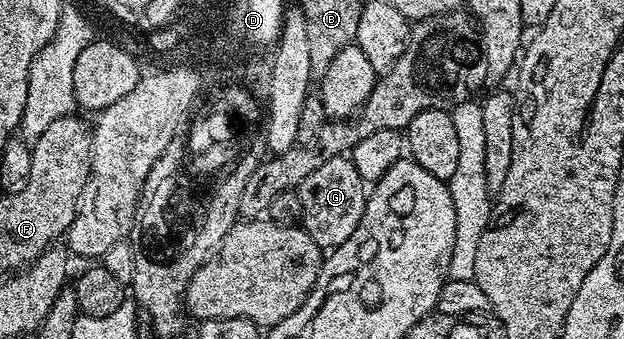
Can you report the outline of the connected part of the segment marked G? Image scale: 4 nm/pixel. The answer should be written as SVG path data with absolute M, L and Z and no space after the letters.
M350 156L334 157L322 163L321 167L301 180L297 192L303 208L301 227L311 236L313 243L319 245L320 250L334 249L336 245L345 243L353 231L357 231L367 206L368 190Z

